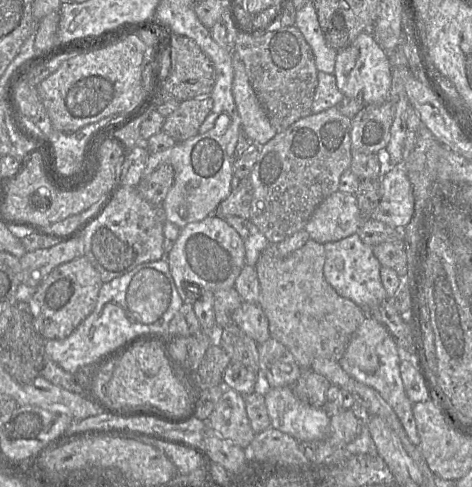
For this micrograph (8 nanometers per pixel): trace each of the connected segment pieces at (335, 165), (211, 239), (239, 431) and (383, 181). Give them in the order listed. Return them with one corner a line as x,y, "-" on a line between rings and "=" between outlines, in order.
331,107
297,120
259,146
258,159
249,175
253,188
249,221
263,233
270,244
277,244
304,229
315,208
326,197
339,190
340,176
351,164
350,127
351,119
344,116
338,107
=
212,214
183,227
166,260
183,302
193,305
198,297
197,287
215,292
235,286
246,264
244,240
225,218
=
233,389
223,393
204,422
220,437
231,440
243,449
248,448
256,435
247,416
245,397
=
393,166
380,179
381,200
370,218
387,225
403,229
415,211
415,199
412,186
403,166

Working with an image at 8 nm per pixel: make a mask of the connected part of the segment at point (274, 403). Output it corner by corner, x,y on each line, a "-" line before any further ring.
292,387
268,388
265,403
271,427
305,442
328,436
331,416
299,400

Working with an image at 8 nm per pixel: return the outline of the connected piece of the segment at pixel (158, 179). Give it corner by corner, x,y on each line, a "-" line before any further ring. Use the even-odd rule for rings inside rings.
163,163
151,175
144,176
137,190
150,204
160,207
174,183
174,178
173,167

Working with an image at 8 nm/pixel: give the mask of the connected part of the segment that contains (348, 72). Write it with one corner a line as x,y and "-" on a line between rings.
369,32
360,33
346,48
338,51
334,75
336,85
345,97
361,100
364,104
381,104
389,100
392,83
392,66
387,53

